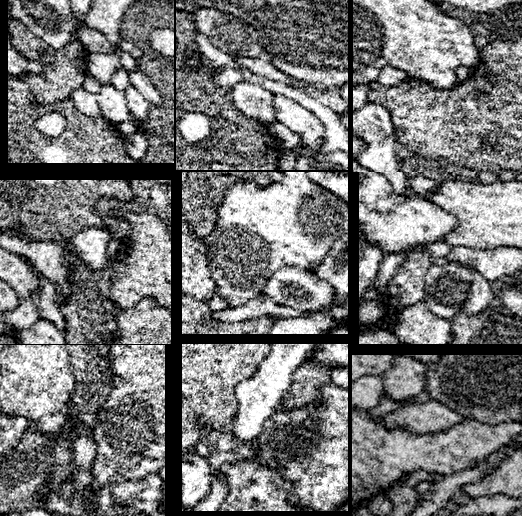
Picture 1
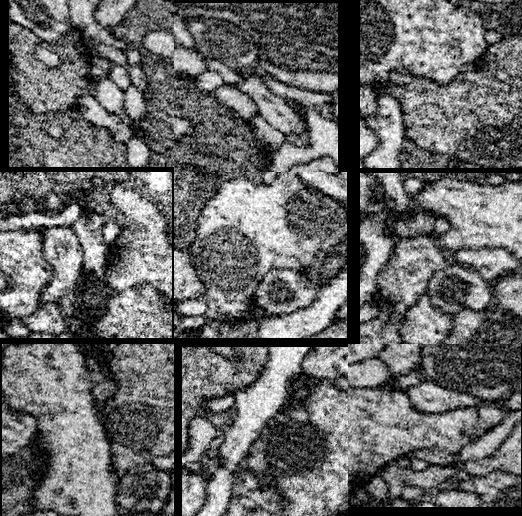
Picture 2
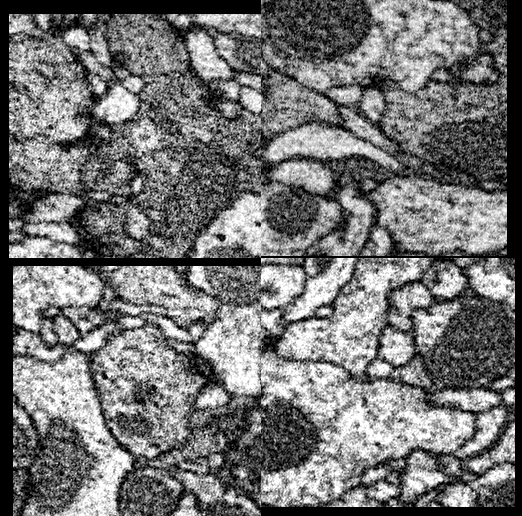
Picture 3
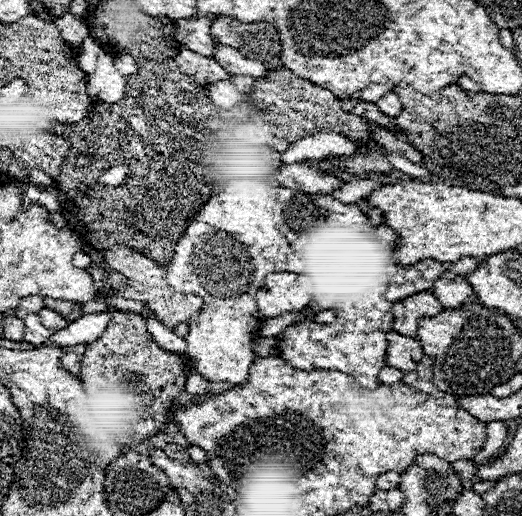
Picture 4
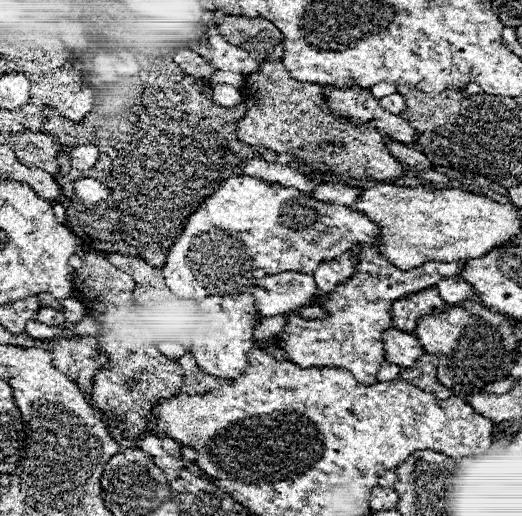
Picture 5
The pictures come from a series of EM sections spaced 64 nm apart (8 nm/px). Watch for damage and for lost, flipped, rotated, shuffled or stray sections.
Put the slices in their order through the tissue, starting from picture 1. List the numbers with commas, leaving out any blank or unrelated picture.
1, 2, 3, 4, 5

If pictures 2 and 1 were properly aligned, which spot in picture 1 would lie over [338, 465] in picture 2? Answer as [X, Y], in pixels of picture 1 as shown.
[338, 457]

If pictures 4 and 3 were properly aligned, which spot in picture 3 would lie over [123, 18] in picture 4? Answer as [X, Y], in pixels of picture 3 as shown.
[131, 31]

